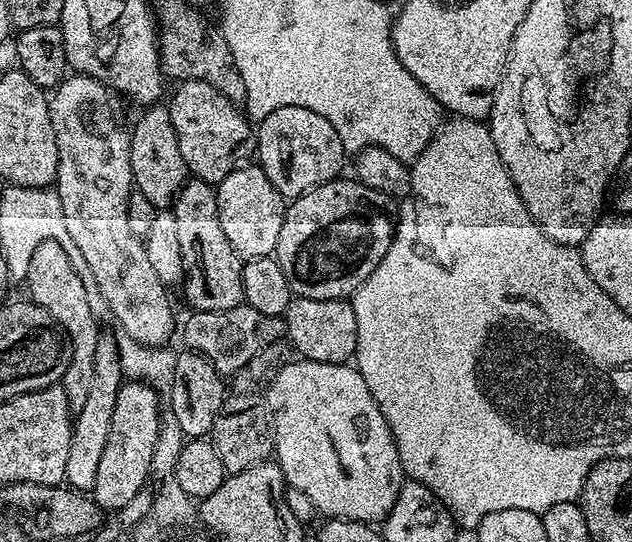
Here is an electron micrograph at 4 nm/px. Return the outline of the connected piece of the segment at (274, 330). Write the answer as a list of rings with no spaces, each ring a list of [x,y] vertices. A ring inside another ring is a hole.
[[[240,304],[228,311],[194,311],[187,319],[186,326],[181,326],[180,337],[186,340],[185,348],[203,353],[223,375],[233,375],[241,371],[244,363],[256,355],[256,351],[264,351],[272,343],[283,340],[286,322],[282,317],[260,315],[248,304]]]

